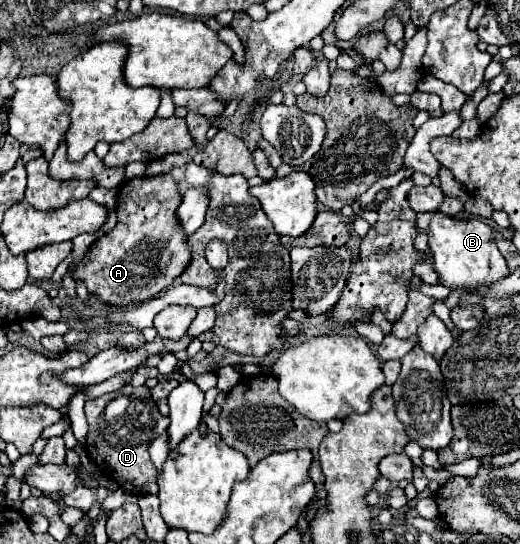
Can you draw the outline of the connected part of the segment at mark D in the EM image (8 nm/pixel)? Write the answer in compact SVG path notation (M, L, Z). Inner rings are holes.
M124 386L118 392L100 396L98 400L86 400L84 410L86 410L88 424L90 424L86 452L90 454L92 462L96 462L100 466L100 472L106 474L110 480L118 482L118 486L122 486L126 492L158 494L158 484L156 484L158 472L150 460L148 446L154 442L154 438L158 438L168 428L168 418L164 418L160 414L160 410L156 410L150 390L146 386L140 386L140 388ZM124 394L130 394L130 406L128 406L126 414L116 420L106 420L104 408L108 406L108 402L112 402L114 398L124 396Z

